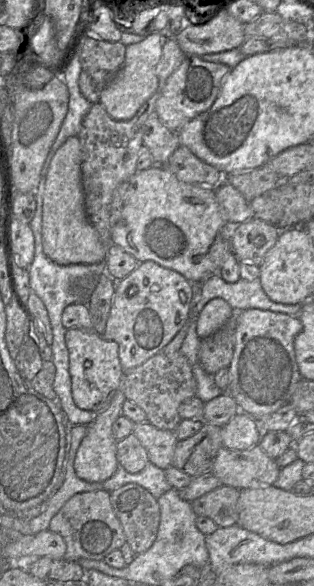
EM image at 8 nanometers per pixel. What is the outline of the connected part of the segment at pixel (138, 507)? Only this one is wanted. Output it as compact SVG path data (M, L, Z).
M135 483L125 484L109 495L126 543L135 555L146 552L156 539L160 522L157 500Z

